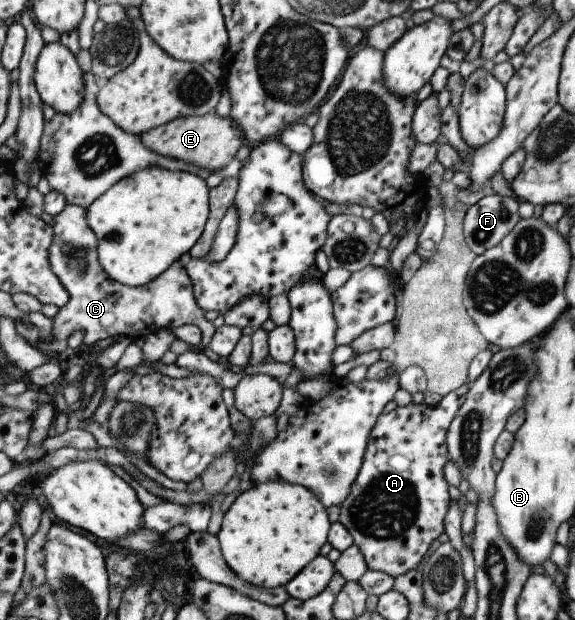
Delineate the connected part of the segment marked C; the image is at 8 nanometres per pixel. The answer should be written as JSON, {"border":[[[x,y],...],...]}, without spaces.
{"border":[[[68,204],[68,206],[58,215],[53,217],[53,241],[49,248],[49,259],[53,265],[53,273],[57,274],[64,286],[69,290],[71,299],[64,309],[59,309],[52,318],[53,331],[51,339],[45,341],[38,338],[37,346],[42,350],[58,354],[68,348],[68,338],[80,330],[83,333],[84,344],[93,345],[102,338],[112,338],[112,336],[128,337],[131,340],[136,338],[147,338],[161,330],[168,329],[175,331],[184,325],[196,325],[202,329],[204,334],[202,350],[207,352],[209,342],[213,339],[217,328],[214,328],[212,321],[206,318],[205,310],[197,303],[195,288],[188,274],[187,268],[182,266],[182,262],[177,260],[165,273],[156,278],[148,285],[131,287],[110,276],[109,272],[102,266],[99,258],[99,245],[101,242],[90,226],[87,208],[82,205]]]}

